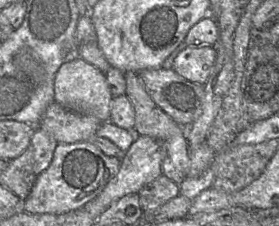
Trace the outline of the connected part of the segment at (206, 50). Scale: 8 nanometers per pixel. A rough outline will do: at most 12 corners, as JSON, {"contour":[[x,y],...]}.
{"contour":[[214,45],[187,46],[172,70],[204,84],[216,62]]}

